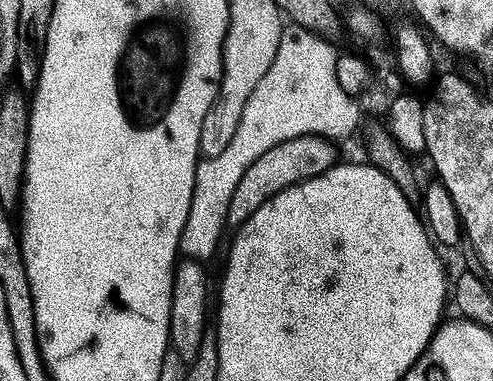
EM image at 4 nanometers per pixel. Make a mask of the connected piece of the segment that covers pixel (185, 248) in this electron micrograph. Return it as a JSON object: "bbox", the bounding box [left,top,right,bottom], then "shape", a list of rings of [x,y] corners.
{"bbox":[179,25,360,263],"shape":[[[299,25],[284,28],[277,59],[273,59],[273,67],[265,71],[265,79],[257,83],[257,91],[249,95],[241,123],[237,123],[237,135],[233,135],[229,147],[225,147],[221,155],[200,160],[195,168],[193,199],[179,240],[179,251],[184,258],[207,263],[218,251],[219,236],[228,228],[229,199],[233,199],[241,175],[245,175],[249,166],[260,155],[265,155],[269,147],[298,137],[325,137],[332,143],[339,143],[358,127],[360,102],[341,91],[341,83],[337,83],[340,50],[330,44],[326,36]]]}

